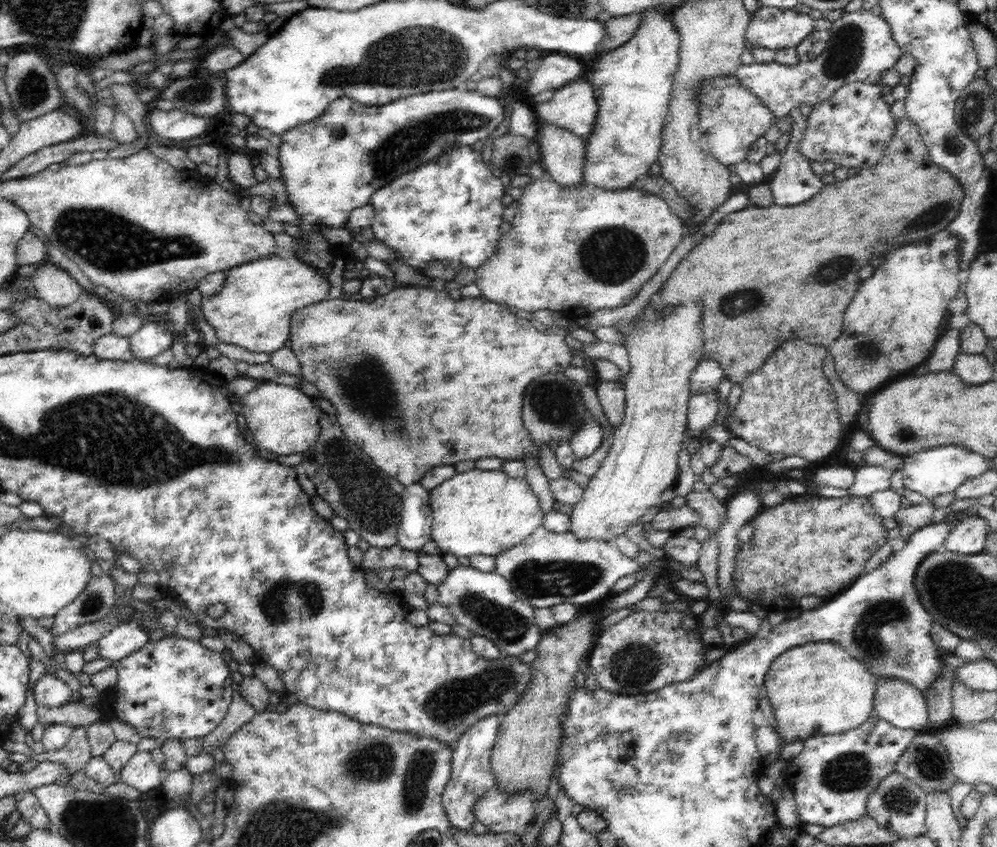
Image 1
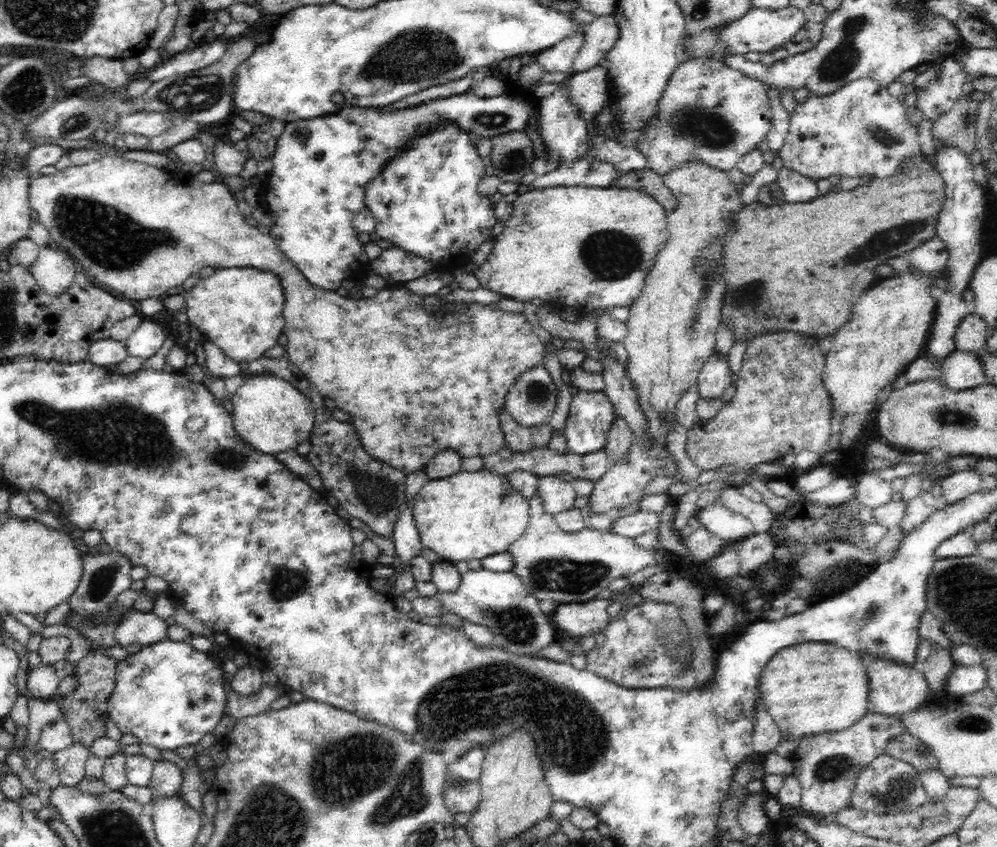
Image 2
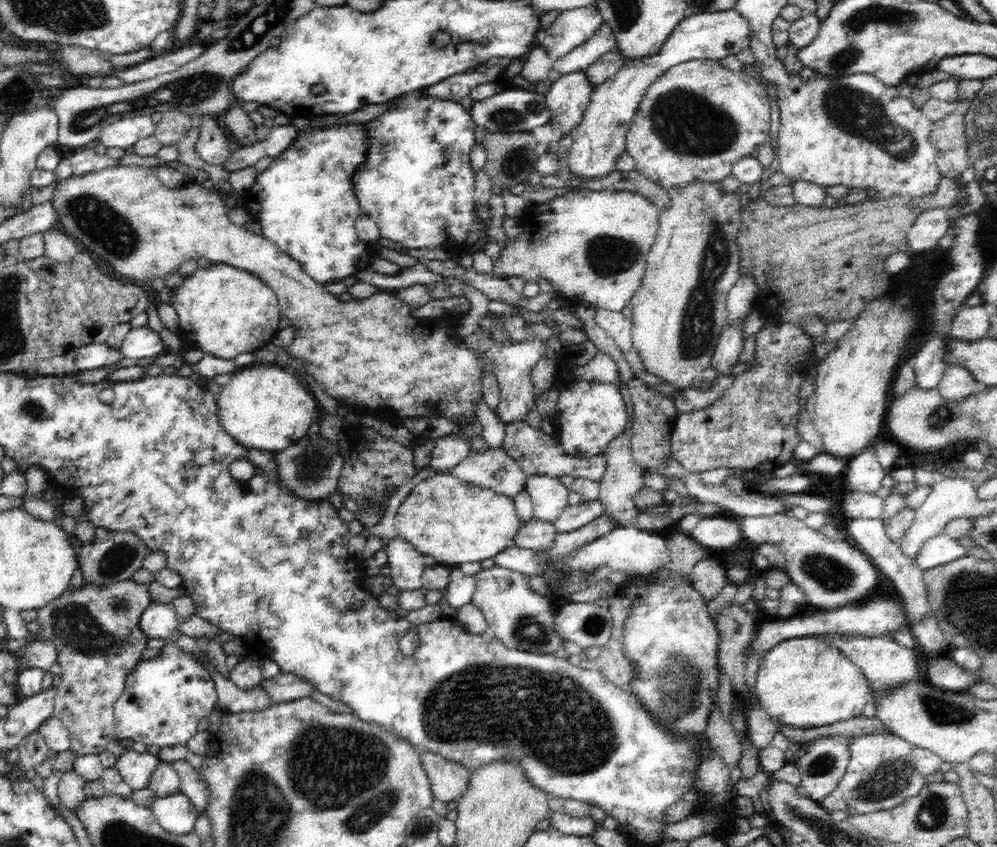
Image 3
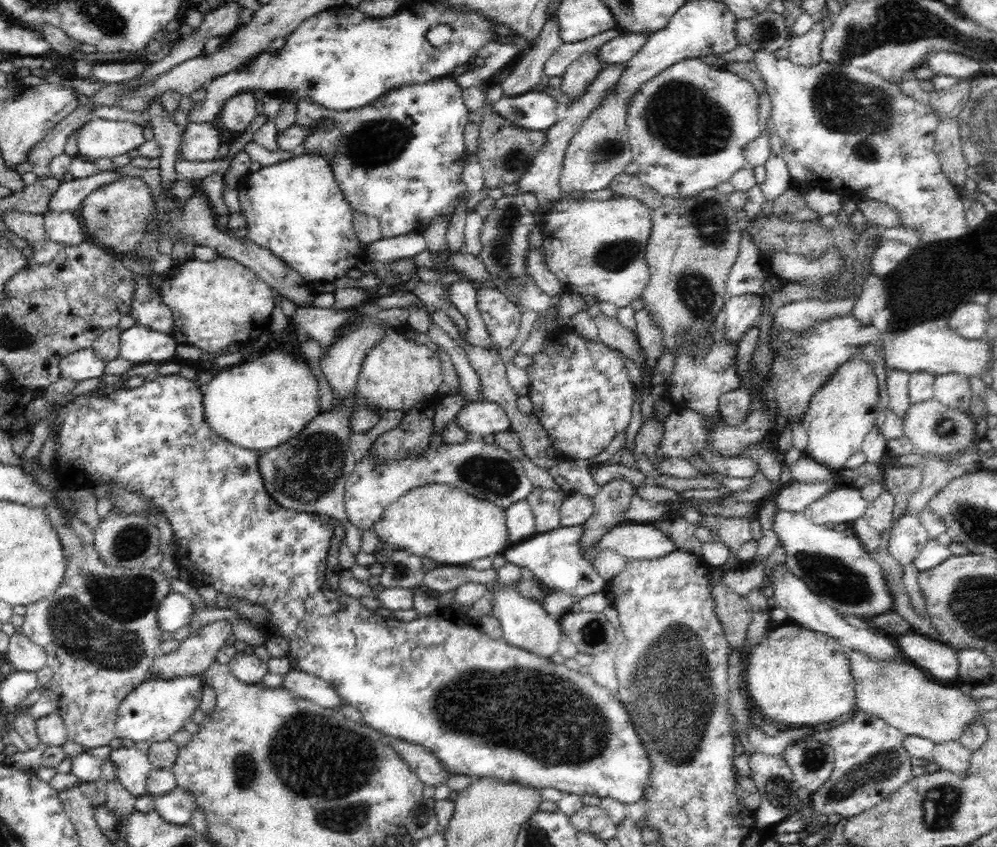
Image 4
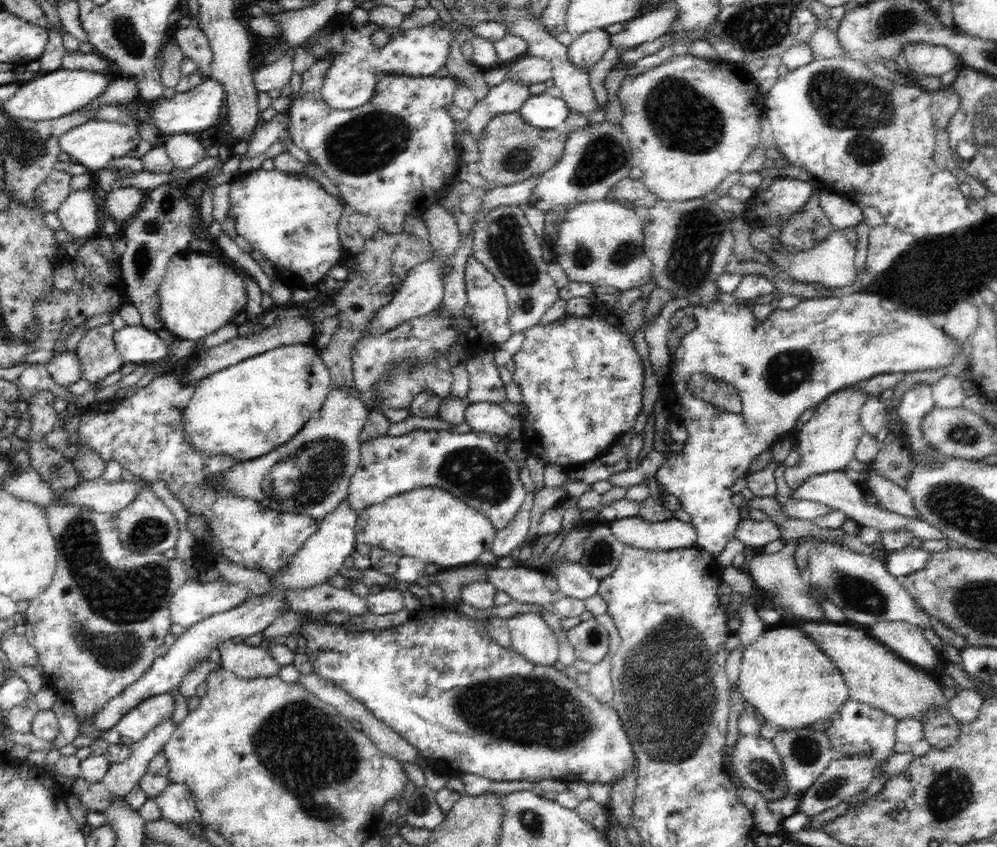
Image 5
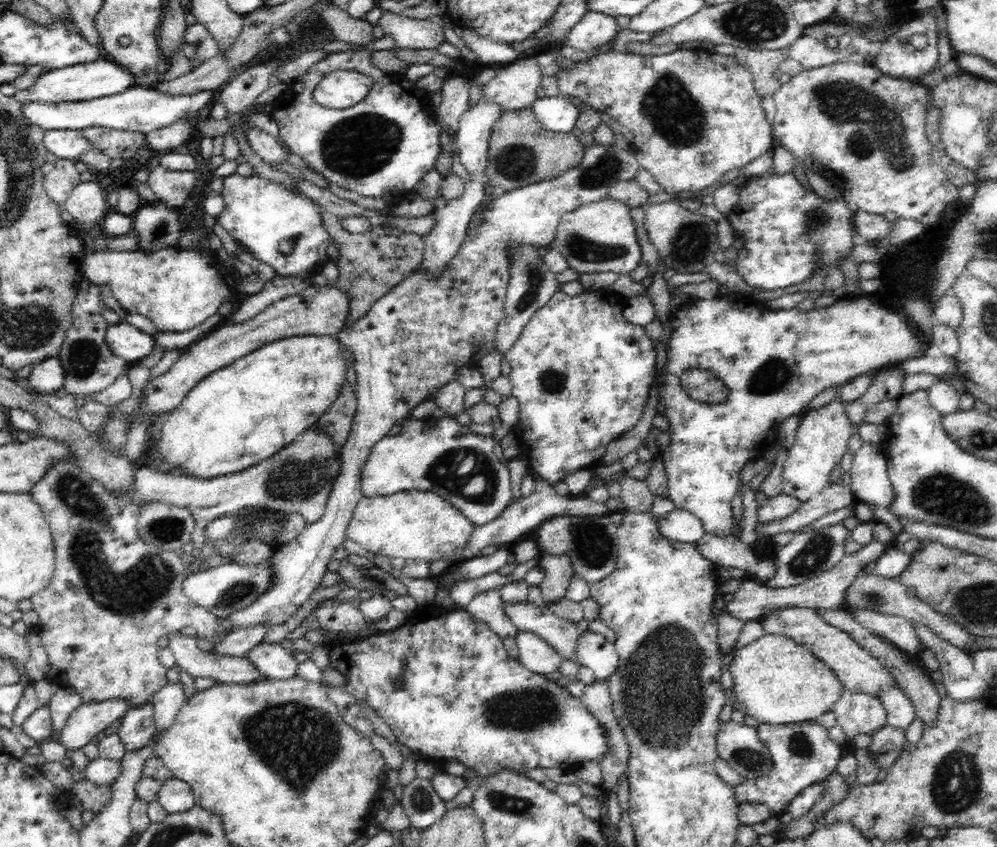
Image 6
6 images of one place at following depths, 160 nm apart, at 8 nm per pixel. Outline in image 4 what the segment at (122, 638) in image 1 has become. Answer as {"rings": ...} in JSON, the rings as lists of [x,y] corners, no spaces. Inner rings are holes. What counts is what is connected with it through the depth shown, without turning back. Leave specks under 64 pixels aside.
{"rings":[[[172,592],[162,599],[157,610],[157,623],[164,632],[176,632],[183,626],[190,625],[191,616],[195,615],[196,607],[192,601],[181,593]]]}

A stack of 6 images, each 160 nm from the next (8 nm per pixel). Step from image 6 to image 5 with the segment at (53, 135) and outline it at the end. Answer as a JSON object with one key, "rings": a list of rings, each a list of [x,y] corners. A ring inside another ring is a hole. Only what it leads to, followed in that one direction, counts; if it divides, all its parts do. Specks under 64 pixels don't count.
{"rings":[[[92,119],[70,128],[60,136],[60,152],[70,155],[71,162],[87,166],[91,173],[108,167],[110,160],[126,156],[140,144],[140,133],[136,127],[120,122]]]}

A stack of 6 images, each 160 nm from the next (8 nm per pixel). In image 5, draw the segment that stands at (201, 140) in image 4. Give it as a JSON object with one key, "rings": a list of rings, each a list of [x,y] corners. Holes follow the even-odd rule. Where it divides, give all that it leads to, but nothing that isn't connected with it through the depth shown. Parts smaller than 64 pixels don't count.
{"rings":[[[194,133],[171,135],[165,142],[166,153],[176,167],[191,169],[206,158],[207,148],[202,146],[200,138]]]}

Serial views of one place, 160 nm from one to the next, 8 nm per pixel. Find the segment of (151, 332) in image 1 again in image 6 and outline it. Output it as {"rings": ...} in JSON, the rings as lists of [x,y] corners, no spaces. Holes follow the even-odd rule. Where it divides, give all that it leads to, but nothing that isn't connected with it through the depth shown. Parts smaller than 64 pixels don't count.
{"rings":[[[125,322],[110,325],[107,329],[106,341],[110,350],[129,365],[148,356],[156,346],[153,336]]]}

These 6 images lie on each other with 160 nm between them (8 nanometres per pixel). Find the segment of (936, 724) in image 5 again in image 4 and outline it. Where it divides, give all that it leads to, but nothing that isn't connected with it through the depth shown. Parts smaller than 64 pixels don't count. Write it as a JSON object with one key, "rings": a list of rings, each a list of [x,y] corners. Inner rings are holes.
{"rings":[[[951,740],[951,742],[935,745],[934,763],[938,763],[942,769],[964,777],[969,772],[971,766],[971,753],[962,746],[959,740]]]}

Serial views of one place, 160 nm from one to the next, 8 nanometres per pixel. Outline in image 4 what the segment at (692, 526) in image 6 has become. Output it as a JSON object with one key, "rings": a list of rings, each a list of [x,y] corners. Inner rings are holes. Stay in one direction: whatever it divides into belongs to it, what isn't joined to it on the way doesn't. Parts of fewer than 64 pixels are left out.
{"rings":[[[620,523],[594,546],[583,552],[583,557],[592,565],[596,552],[613,550],[627,560],[652,560],[666,556],[676,545],[652,523]]]}

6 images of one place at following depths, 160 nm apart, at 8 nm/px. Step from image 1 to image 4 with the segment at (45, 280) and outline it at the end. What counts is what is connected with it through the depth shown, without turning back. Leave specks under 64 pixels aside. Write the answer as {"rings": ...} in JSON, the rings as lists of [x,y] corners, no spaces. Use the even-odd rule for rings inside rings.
{"rings":[[[75,210],[66,212],[47,212],[43,215],[47,237],[62,247],[78,246],[86,240],[83,224]]]}

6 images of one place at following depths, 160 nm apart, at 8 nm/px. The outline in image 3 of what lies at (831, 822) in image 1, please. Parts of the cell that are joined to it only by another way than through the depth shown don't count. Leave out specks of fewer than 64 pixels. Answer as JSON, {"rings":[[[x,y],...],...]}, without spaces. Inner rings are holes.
{"rings":[[[826,736],[811,740],[805,754],[794,762],[802,778],[802,793],[822,803],[838,787],[849,766],[849,739]]]}

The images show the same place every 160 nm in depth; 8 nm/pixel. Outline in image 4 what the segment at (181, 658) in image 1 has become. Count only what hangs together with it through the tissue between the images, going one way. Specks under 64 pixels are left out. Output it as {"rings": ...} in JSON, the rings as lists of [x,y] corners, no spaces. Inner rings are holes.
{"rings":[[[180,675],[171,679],[143,679],[124,697],[117,710],[115,738],[134,743],[170,740],[178,730],[184,730],[186,720],[198,710],[205,682],[200,675]]]}

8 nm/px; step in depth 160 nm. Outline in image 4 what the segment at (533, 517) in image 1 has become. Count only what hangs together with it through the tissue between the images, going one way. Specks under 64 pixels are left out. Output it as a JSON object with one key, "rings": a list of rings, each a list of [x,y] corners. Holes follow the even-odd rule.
{"rings":[[[434,483],[409,490],[386,506],[372,530],[379,541],[394,550],[427,556],[440,565],[468,566],[472,560],[493,557],[510,546],[505,510],[450,484]]]}

